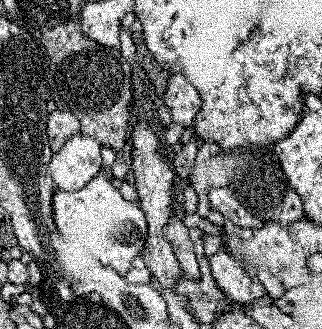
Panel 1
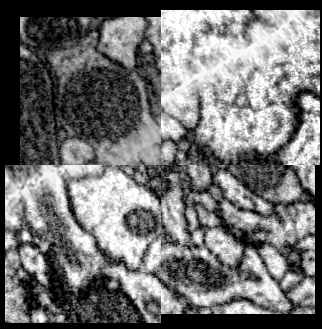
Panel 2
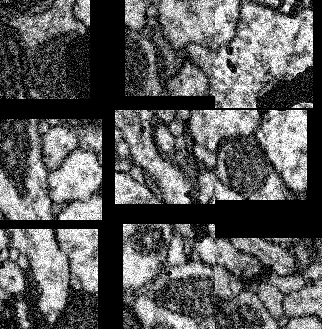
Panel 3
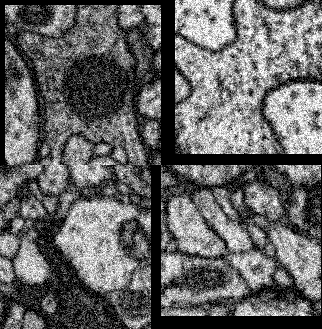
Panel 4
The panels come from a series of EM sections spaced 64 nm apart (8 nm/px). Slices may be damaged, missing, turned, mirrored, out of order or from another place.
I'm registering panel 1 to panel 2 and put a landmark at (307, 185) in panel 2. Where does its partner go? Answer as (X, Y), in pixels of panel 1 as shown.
(307, 206)

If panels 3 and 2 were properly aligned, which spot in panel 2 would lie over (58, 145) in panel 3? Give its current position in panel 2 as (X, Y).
(76, 159)

